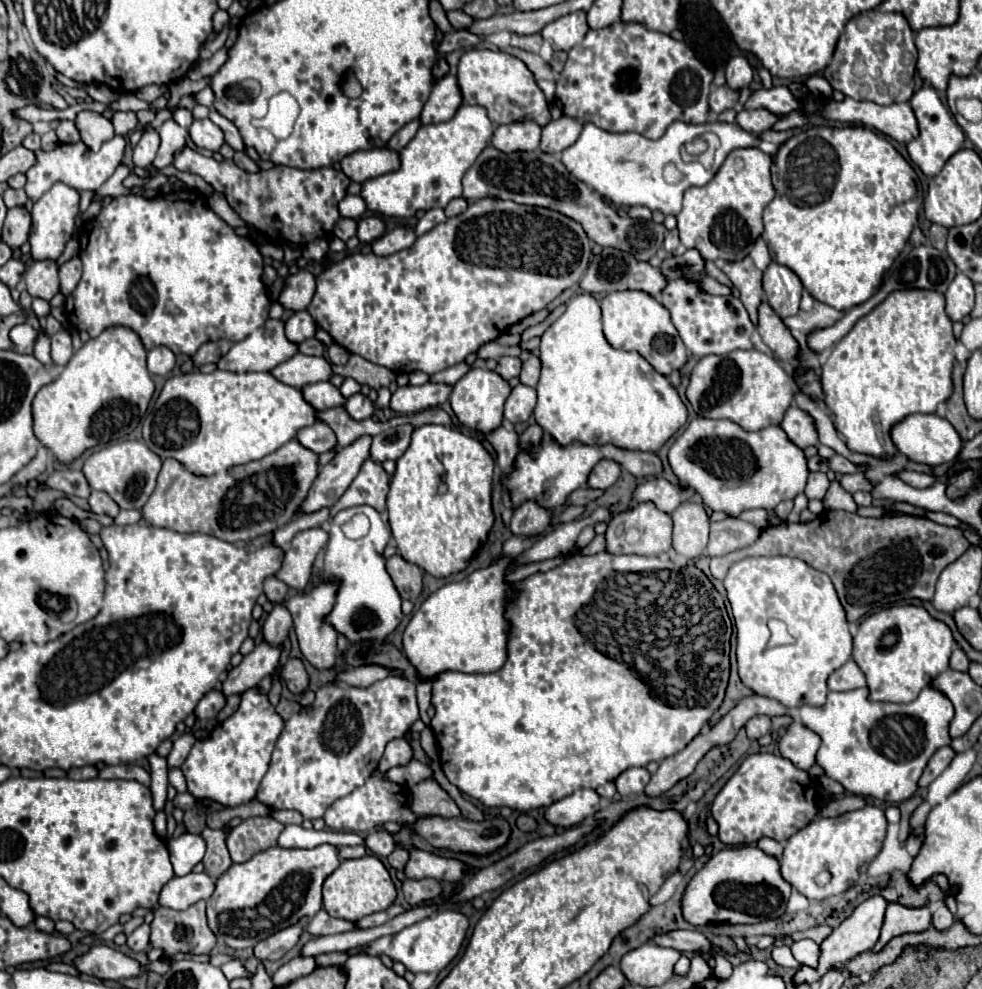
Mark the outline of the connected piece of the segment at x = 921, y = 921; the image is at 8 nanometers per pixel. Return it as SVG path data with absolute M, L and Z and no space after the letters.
M888 904L882 924L882 934L874 944L872 952L880 952L896 936L910 934L910 932L924 932L928 928L930 928L928 908L912 910L912 908L902 908L900 904Z

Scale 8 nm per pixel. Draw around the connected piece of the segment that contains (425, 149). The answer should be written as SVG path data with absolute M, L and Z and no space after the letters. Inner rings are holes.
M462 104L456 116L448 122L420 126L410 144L400 152L402 166L398 172L366 180L362 184L362 198L372 212L384 216L414 216L420 210L446 208L452 198L462 196L462 176L474 164L478 154L490 144L494 124L486 108Z

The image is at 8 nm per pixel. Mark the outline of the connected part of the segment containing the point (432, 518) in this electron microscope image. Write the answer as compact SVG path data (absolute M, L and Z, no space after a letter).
M426 424L416 428L412 432L410 448L396 460L396 472L390 480L390 490L386 498L390 528L392 536L398 542L400 556L404 560L410 560L412 564L418 564L436 578L446 578L450 574L462 572L494 526L492 478L494 458L476 438L438 424Z

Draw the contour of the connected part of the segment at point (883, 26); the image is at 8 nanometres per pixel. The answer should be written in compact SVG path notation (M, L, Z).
M872 8L846 22L834 58L824 70L824 78L834 90L854 100L872 100L876 104L908 102L914 94L916 62L918 50L908 20L898 12L880 12Z

